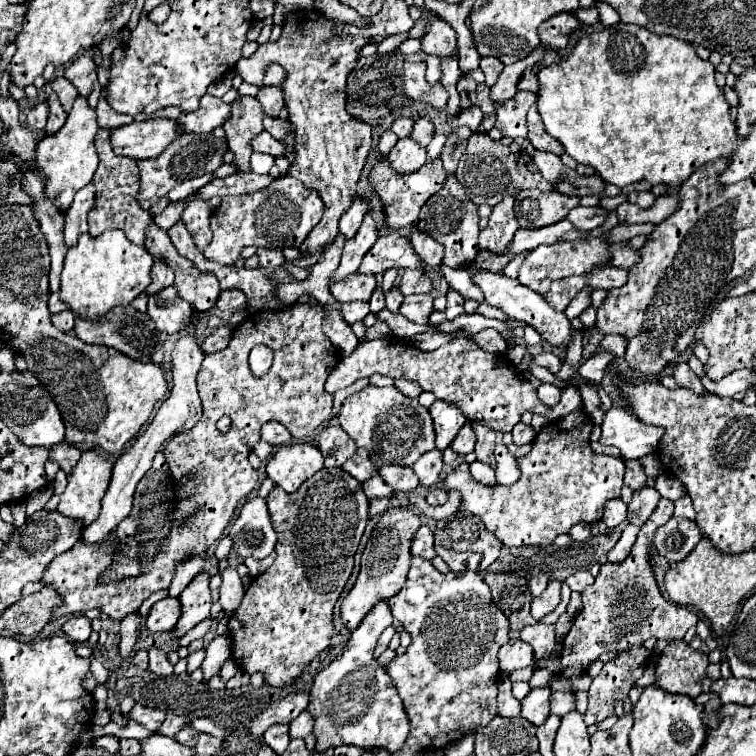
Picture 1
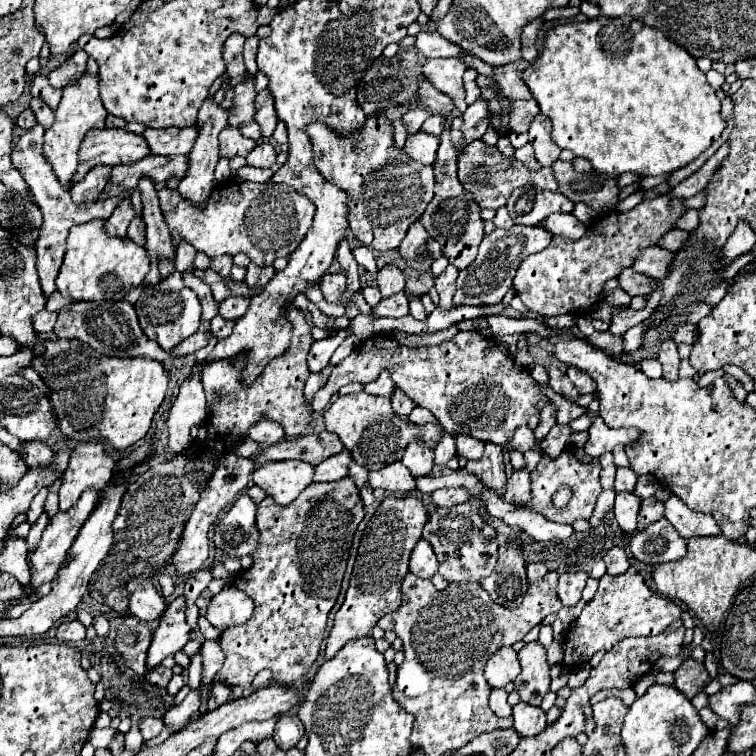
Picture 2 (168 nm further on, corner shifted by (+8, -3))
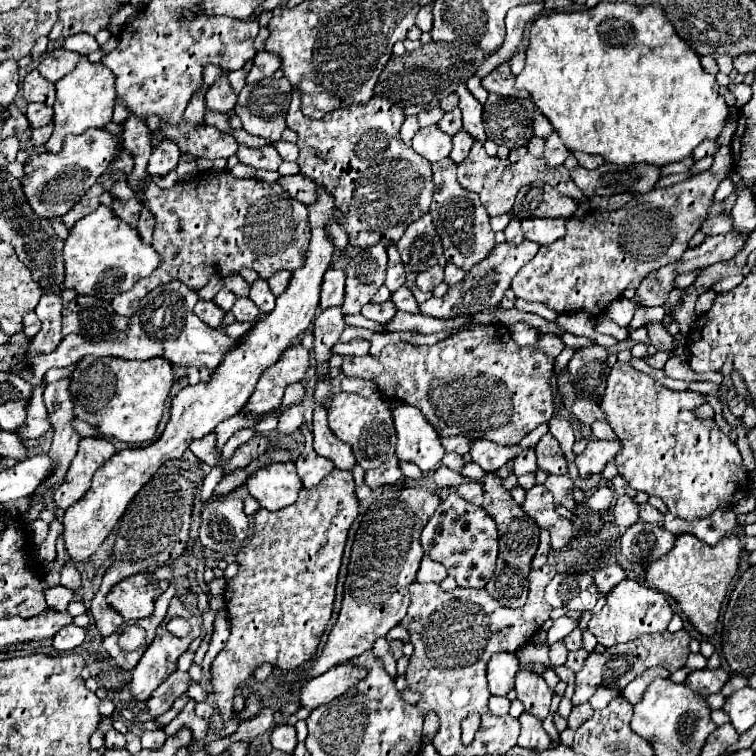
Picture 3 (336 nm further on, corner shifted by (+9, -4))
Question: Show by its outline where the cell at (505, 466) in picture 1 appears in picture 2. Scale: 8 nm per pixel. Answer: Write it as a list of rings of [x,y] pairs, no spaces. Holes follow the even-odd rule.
[[[512,471],[512,477],[506,485],[504,501],[512,505],[528,505],[532,499],[530,493],[530,473],[528,471]]]

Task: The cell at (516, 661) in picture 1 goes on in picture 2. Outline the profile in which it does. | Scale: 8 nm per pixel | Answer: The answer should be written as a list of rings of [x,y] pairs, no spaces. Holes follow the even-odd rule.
[[[502,647],[492,655],[492,659],[486,663],[484,677],[490,687],[506,687],[520,675],[520,663],[518,655],[512,647]]]

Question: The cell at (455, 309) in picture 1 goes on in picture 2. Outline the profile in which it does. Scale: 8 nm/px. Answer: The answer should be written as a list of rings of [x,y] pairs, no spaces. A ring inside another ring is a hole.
[[[448,265],[446,271],[436,277],[436,289],[438,289],[438,295],[440,295],[440,303],[438,303],[440,309],[454,307],[452,297],[454,297],[454,291],[456,291],[456,277],[458,277],[458,269],[454,265]]]

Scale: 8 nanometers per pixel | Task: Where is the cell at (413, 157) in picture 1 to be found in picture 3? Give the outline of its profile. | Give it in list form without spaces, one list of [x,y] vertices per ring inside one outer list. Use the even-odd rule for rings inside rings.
[[[435,124],[421,128],[415,136],[413,136],[413,150],[417,154],[421,154],[425,160],[429,162],[439,162],[443,158],[449,156],[451,152],[451,136],[447,136],[445,132],[441,132]]]

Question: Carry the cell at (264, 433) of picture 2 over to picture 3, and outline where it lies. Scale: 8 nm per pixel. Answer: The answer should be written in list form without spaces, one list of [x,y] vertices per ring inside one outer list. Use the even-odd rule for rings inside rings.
[[[297,404],[297,406],[291,406],[287,410],[283,410],[283,414],[279,416],[279,424],[275,428],[275,432],[279,434],[291,434],[295,432],[303,422],[303,406]]]

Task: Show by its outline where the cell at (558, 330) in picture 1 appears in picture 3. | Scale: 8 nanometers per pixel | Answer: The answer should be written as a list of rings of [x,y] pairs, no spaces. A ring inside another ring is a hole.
[[[623,362],[623,366],[611,368],[605,400],[599,404],[623,442],[623,450],[615,456],[619,474],[631,488],[659,496],[671,514],[687,520],[705,518],[717,508],[731,508],[749,494],[749,472],[737,444],[719,430],[715,420],[703,422],[695,416],[695,410],[705,402],[707,394],[669,390]]]

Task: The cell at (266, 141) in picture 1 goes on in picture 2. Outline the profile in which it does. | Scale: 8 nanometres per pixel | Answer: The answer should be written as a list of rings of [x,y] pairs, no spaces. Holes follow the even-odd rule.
[[[226,127],[220,133],[220,145],[218,145],[218,149],[220,149],[220,157],[232,159],[236,155],[246,157],[252,151],[254,145],[256,145],[256,141],[242,137],[236,127]]]

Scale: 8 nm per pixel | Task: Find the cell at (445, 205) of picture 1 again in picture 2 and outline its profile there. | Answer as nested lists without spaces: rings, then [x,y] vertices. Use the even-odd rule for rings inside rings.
[[[446,125],[446,131],[442,131],[440,135],[440,147],[434,161],[434,177],[436,177],[434,199],[428,203],[420,221],[430,233],[430,237],[442,243],[442,253],[448,257],[448,261],[458,269],[466,269],[476,259],[478,245],[484,239],[484,221],[480,217],[480,207],[478,203],[474,203],[472,193],[468,193],[458,181],[456,161],[458,151],[450,139],[450,127]]]

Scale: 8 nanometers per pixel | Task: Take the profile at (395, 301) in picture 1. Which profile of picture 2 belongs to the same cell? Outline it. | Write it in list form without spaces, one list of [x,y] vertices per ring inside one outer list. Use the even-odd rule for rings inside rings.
[[[384,265],[380,271],[378,271],[378,289],[382,291],[382,297],[390,297],[394,293],[400,293],[404,291],[404,275],[402,271],[396,267],[396,265]]]

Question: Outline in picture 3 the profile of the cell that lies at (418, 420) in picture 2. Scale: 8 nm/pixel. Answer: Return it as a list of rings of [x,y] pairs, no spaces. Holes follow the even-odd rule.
[[[397,404],[393,408],[393,420],[397,430],[397,458],[417,464],[423,472],[433,470],[445,450],[421,410],[409,404]]]

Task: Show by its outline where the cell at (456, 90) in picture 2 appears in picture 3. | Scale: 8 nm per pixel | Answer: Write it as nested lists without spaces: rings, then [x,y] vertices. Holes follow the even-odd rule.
[[[459,84],[455,94],[459,96],[459,108],[463,112],[463,128],[475,136],[475,140],[479,142],[485,142],[485,132],[483,132],[483,126],[481,126],[481,104],[475,100],[475,96],[467,90],[465,84]]]

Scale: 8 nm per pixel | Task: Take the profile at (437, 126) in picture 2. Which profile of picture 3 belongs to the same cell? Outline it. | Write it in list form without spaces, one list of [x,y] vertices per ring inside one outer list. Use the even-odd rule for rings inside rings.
[[[455,108],[455,110],[447,112],[447,114],[437,122],[437,126],[439,126],[445,134],[453,136],[453,134],[461,128],[461,110],[459,110],[459,108]]]

